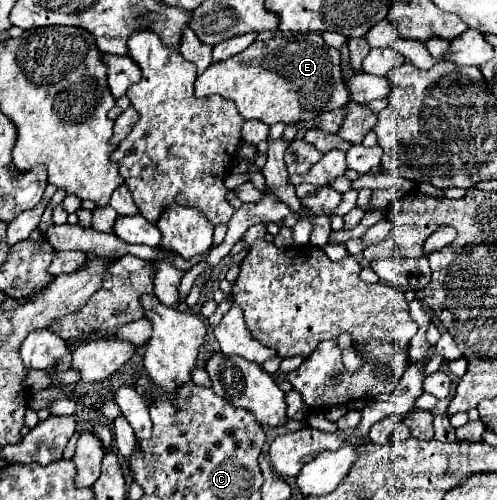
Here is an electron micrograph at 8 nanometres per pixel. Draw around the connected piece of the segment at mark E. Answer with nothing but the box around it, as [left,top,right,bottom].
[194,33,348,125]

